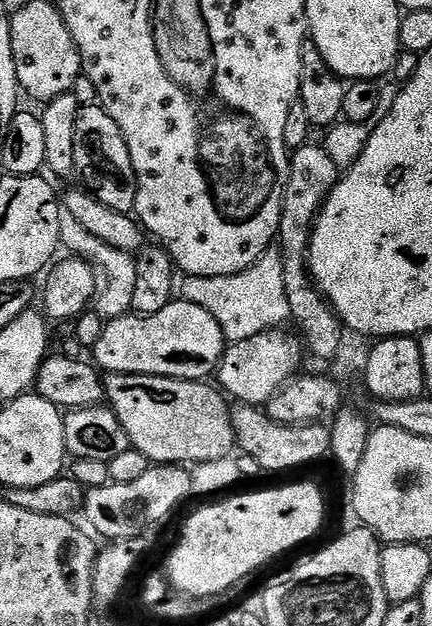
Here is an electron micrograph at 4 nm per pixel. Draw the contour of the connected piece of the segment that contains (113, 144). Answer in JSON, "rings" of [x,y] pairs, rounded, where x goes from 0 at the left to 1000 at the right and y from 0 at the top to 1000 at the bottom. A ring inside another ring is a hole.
{"rings":[[[222,165],[194,168],[178,184],[178,209],[169,216],[169,254],[174,273],[190,300],[225,316],[243,331],[273,340],[301,342],[313,332],[317,292],[308,273],[308,254],[299,254],[299,235],[280,216],[280,203],[252,190],[238,169]]]}

